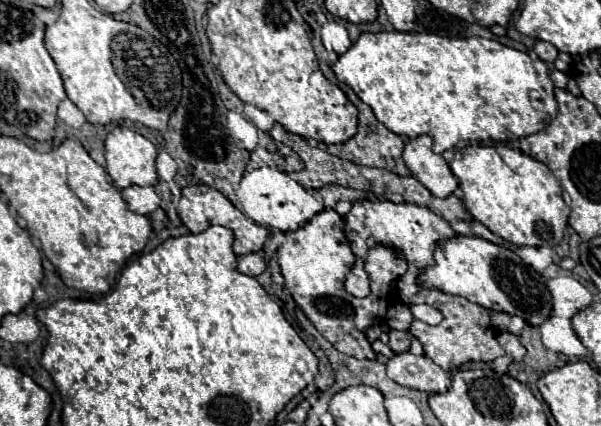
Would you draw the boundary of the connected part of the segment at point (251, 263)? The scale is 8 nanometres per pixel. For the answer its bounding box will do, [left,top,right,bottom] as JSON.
[238,254,266,276]

